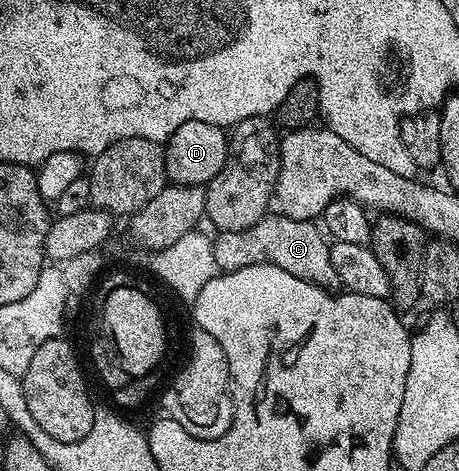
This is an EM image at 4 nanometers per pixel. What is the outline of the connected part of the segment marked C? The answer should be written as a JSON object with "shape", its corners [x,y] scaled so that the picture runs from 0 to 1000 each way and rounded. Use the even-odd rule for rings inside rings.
{"shape":[[[586,450],[556,476],[547,476],[547,484],[529,484],[529,493],[479,490],[471,499],[475,505],[462,507],[473,571],[501,582],[549,565],[597,565],[617,569],[617,577],[634,577],[634,586],[691,607],[697,616],[741,618],[745,605],[739,577],[730,577],[721,563],[719,520],[708,514],[710,499],[699,499],[682,478],[680,469],[662,471],[610,450]]]}

